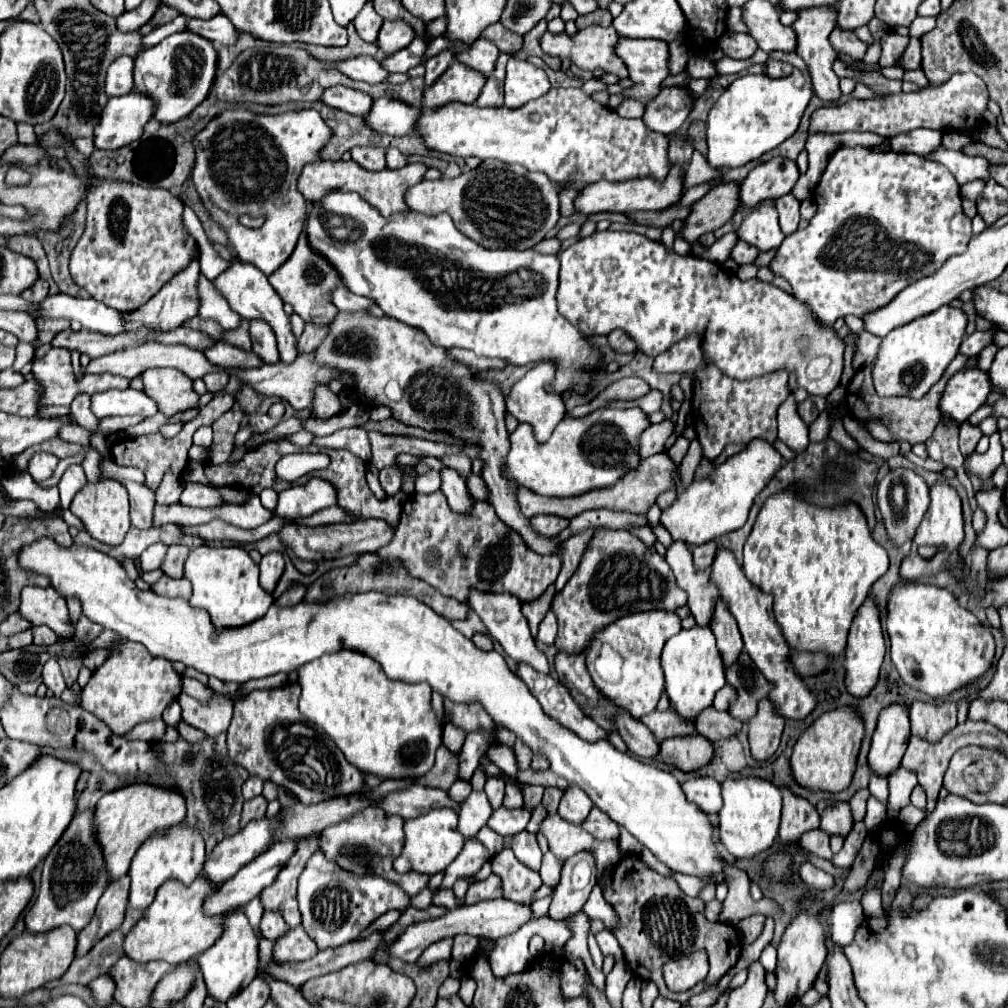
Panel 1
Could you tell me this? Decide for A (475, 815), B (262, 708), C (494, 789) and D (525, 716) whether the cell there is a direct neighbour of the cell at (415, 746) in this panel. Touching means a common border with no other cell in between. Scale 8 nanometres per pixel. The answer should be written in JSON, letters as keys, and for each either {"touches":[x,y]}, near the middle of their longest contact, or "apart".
{"A":"apart","B":{"touches":[325,731]},"C":"apart","D":{"touches":[374,659]}}

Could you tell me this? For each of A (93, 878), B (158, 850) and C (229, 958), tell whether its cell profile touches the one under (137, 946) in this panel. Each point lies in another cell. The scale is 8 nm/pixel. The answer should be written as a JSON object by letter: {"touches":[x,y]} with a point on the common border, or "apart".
{"A":"apart","B":{"touches":[164,882]},"C":{"touches":[220,934]}}

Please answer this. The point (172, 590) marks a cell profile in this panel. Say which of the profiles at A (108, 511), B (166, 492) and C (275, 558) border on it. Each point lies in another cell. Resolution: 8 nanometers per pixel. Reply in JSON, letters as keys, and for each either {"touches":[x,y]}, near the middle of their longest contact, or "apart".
{"A":"apart","B":"apart","C":"apart"}

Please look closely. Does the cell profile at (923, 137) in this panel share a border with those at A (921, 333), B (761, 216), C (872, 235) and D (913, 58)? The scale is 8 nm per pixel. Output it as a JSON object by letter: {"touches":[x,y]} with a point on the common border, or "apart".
{"A":"apart","B":"apart","C":{"touches":[904,151]},"D":"apart"}

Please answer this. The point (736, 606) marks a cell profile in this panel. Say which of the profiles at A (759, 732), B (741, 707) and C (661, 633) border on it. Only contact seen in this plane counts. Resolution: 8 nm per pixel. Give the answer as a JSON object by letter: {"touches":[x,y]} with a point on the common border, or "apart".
{"A":{"touches":[775,708]},"B":{"touches":[760,671]},"C":"apart"}

